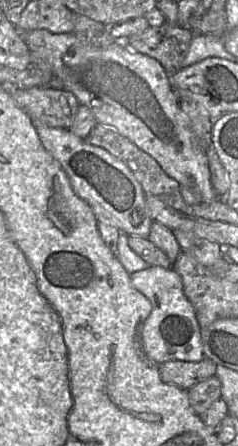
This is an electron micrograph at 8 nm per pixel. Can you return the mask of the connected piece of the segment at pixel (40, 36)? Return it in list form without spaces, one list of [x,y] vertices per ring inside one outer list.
[[[46,30],[21,33],[28,49],[46,59],[52,67],[55,79],[46,87],[62,87],[74,94],[80,105],[85,105],[92,111],[98,124],[115,129],[153,157],[164,172],[181,187],[194,188],[201,195],[203,203],[219,199],[211,184],[206,149],[202,149],[195,138],[186,116],[181,111],[170,77],[157,60],[132,51],[123,42],[111,44],[106,49],[98,49],[81,42],[74,33],[54,34]]]

